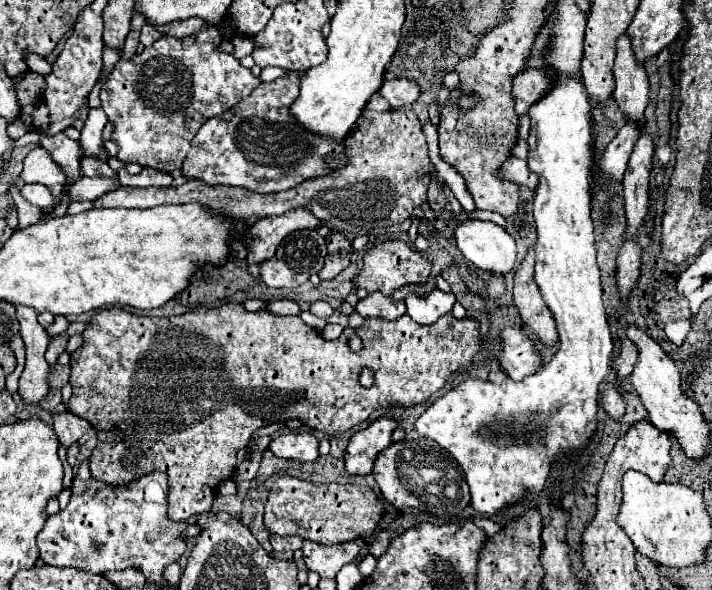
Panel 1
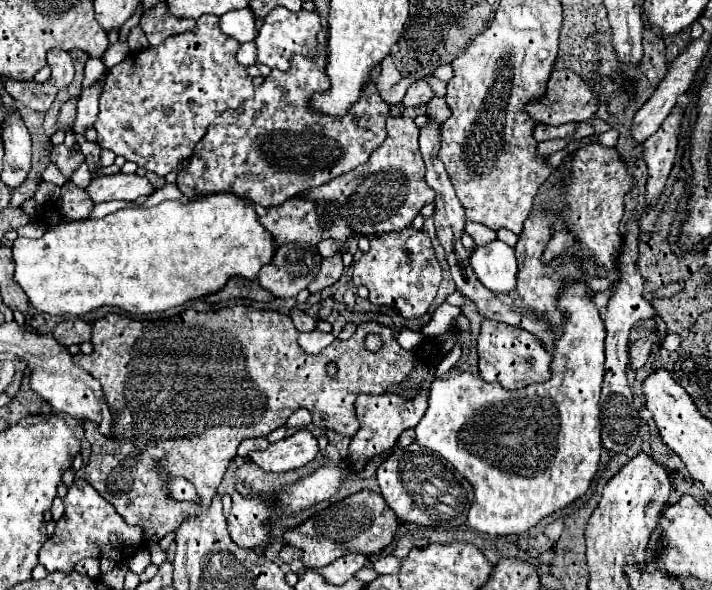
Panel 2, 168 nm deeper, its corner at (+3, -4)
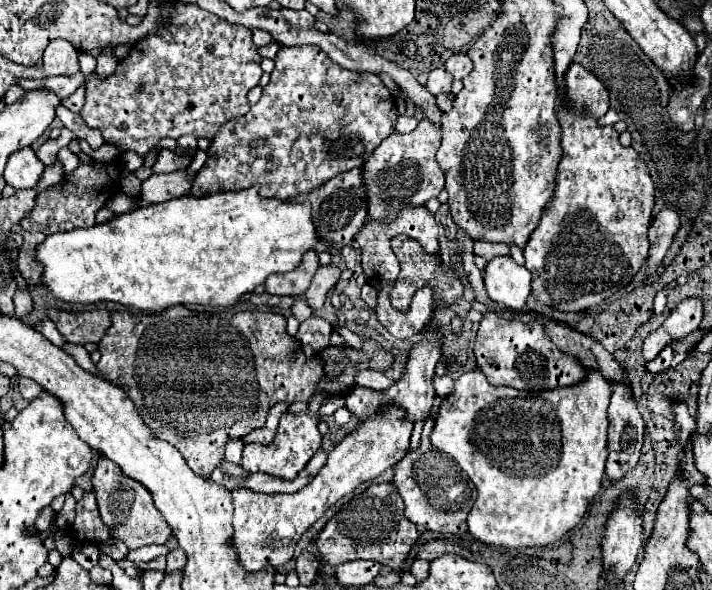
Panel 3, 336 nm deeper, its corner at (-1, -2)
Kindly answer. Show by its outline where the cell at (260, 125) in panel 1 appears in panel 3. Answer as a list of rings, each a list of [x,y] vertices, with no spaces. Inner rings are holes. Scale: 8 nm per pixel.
[[[282,47],[274,57],[274,71],[270,73],[270,83],[264,87],[260,101],[242,117],[232,119],[220,127],[220,133],[210,143],[208,159],[204,167],[194,175],[190,193],[194,197],[204,197],[220,191],[248,189],[252,185],[260,187],[260,195],[266,199],[290,199],[300,193],[318,189],[332,177],[362,167],[370,153],[386,139],[396,127],[398,107],[390,91],[384,87],[378,75],[354,73],[328,59],[320,47]],[[240,165],[250,165],[248,173],[240,173]]]

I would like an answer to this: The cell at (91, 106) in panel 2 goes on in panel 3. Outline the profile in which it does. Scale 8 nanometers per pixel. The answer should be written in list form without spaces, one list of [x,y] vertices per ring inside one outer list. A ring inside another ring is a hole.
[[[104,49],[100,55],[98,55],[98,65],[96,65],[96,75],[98,77],[108,77],[114,73],[118,61],[112,57],[112,49]]]

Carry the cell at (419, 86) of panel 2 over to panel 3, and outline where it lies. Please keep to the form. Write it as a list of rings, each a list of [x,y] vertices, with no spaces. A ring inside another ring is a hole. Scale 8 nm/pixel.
[[[438,67],[428,75],[426,89],[432,95],[440,95],[440,93],[450,93],[450,85],[452,85],[452,75],[444,67]]]

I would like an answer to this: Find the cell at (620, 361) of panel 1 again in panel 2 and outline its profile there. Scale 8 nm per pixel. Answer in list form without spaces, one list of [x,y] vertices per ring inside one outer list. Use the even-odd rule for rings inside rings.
[[[642,337],[642,339],[638,339],[638,341],[630,347],[630,365],[632,365],[634,369],[644,367],[644,363],[646,363],[648,357],[650,357],[652,347],[654,347],[654,337]]]

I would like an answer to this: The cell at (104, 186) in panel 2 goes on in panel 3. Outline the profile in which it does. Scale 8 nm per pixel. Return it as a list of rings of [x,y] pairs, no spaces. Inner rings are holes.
[[[176,171],[168,175],[150,175],[146,181],[142,181],[140,199],[144,205],[150,203],[162,203],[174,197],[182,197],[190,191],[192,177],[186,175],[186,171]]]

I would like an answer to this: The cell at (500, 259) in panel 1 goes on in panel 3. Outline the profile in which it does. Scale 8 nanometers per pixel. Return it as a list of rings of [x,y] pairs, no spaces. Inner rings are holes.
[[[494,257],[492,261],[488,261],[486,269],[484,269],[484,285],[486,285],[486,291],[488,295],[504,305],[504,307],[510,307],[514,311],[520,311],[524,305],[526,305],[526,297],[530,295],[530,277],[532,273],[528,273],[528,269],[524,265],[516,265],[516,261],[512,257]]]

